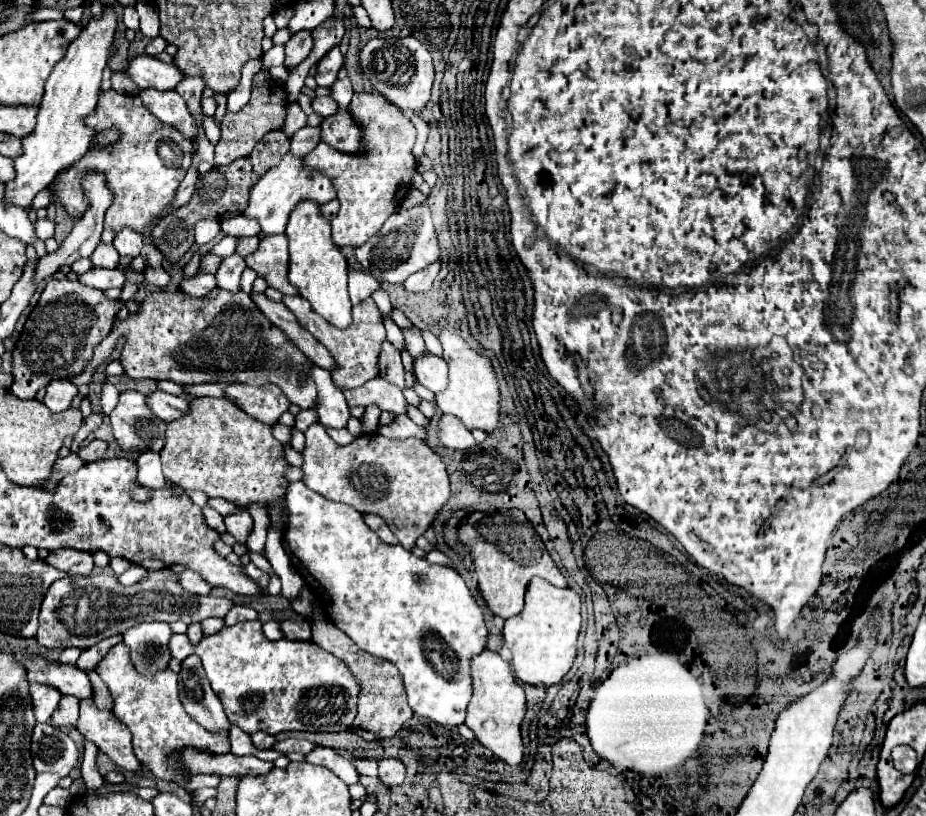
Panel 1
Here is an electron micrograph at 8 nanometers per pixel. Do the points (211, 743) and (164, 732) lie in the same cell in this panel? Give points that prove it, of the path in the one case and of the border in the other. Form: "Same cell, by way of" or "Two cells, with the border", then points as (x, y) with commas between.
Same cell, by way of (198, 742), (170, 721), (164, 720)

